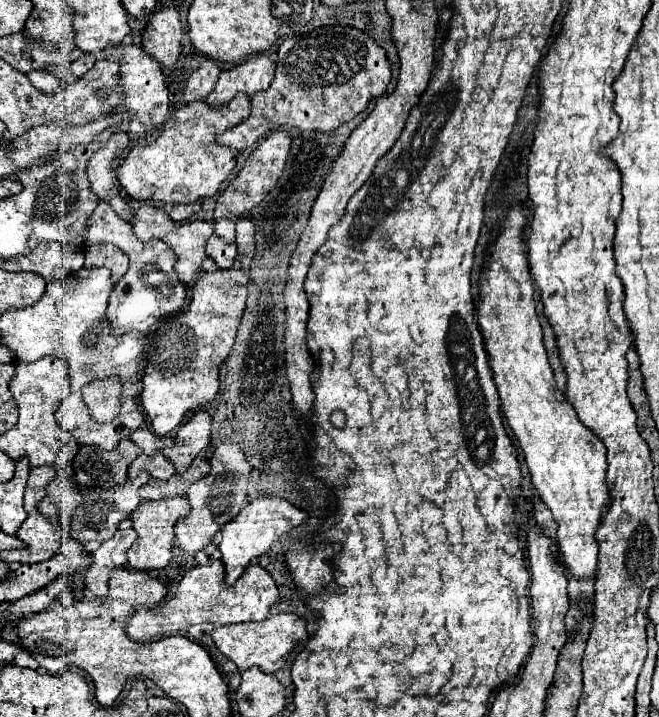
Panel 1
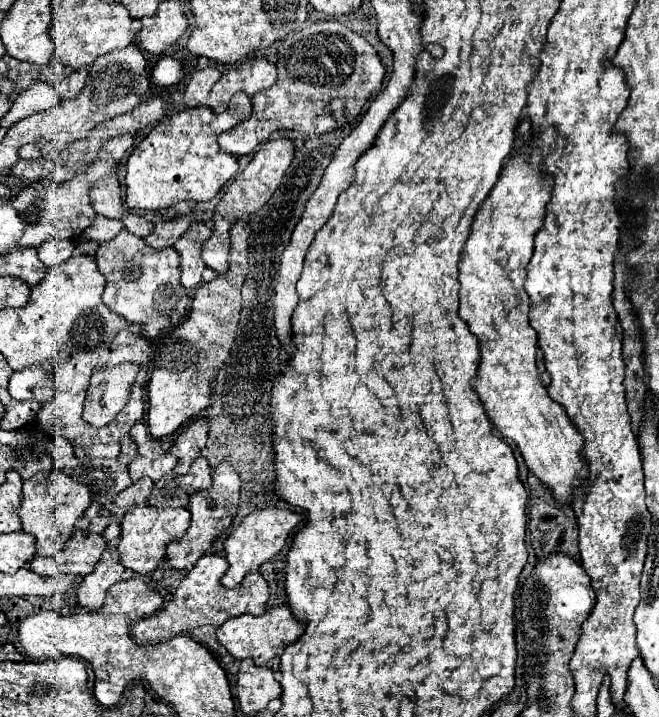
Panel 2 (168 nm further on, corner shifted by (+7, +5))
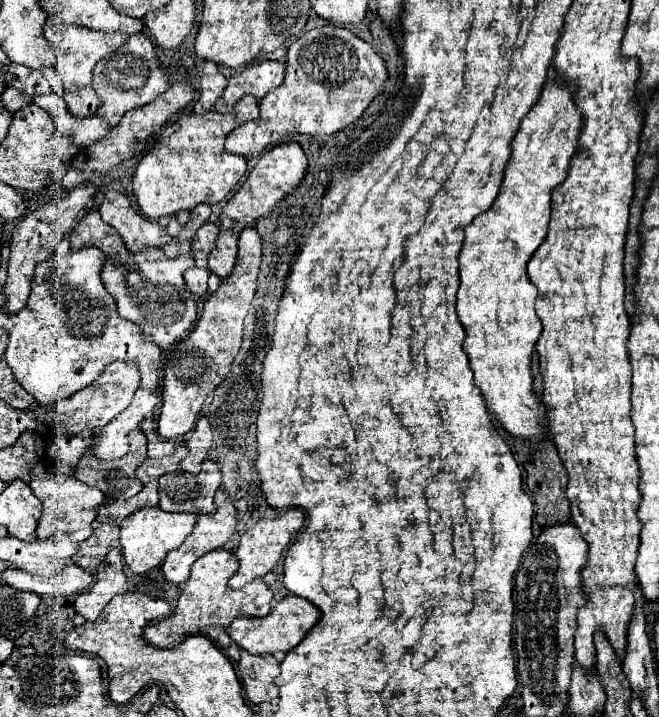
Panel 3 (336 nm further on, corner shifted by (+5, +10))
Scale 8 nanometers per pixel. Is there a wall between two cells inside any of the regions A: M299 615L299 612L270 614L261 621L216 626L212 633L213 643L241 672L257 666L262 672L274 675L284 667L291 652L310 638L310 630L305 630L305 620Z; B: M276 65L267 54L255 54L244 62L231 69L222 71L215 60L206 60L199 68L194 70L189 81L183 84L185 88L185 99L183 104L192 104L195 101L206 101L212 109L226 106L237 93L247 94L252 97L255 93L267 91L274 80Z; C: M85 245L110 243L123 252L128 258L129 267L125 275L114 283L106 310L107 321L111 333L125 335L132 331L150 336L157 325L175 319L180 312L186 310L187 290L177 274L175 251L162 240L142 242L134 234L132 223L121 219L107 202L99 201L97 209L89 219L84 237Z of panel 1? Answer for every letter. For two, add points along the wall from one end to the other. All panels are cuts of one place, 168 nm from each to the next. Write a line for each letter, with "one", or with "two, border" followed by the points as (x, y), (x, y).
A: one
B: two, border (222, 71), (218, 76), (216, 84), (206, 96), (206, 100)
C: one

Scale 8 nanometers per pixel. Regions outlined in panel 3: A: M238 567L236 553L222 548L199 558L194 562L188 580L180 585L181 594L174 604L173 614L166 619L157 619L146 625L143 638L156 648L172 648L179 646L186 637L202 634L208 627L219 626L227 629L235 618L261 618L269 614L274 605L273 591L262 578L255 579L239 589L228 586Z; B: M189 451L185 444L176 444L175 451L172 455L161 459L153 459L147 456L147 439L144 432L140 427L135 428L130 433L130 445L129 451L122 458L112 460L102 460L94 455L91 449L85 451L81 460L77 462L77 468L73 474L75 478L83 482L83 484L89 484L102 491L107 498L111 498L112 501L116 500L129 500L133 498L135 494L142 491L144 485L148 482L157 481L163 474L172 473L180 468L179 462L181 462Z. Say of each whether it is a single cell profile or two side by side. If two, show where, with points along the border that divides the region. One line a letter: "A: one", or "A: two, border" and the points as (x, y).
A: one
B: two, border (148, 458), (136, 469), (136, 476), (144, 484)

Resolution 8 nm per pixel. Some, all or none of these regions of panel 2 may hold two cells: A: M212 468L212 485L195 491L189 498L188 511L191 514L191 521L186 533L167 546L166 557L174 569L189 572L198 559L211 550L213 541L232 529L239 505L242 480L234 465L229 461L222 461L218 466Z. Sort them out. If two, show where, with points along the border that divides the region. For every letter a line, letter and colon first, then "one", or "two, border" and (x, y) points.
A: one

